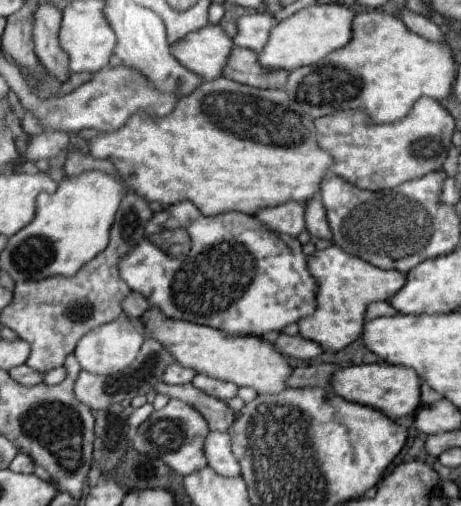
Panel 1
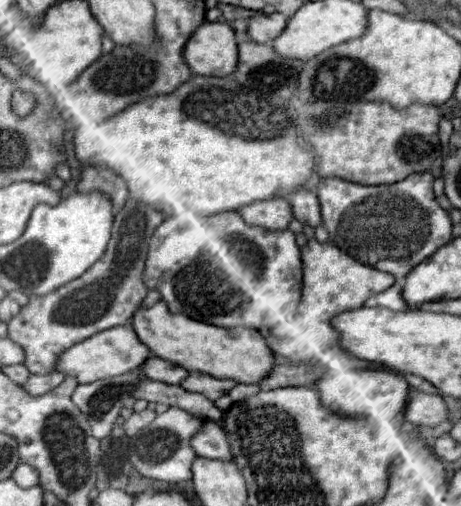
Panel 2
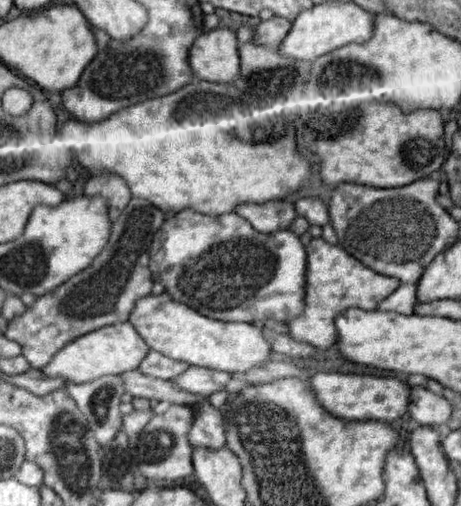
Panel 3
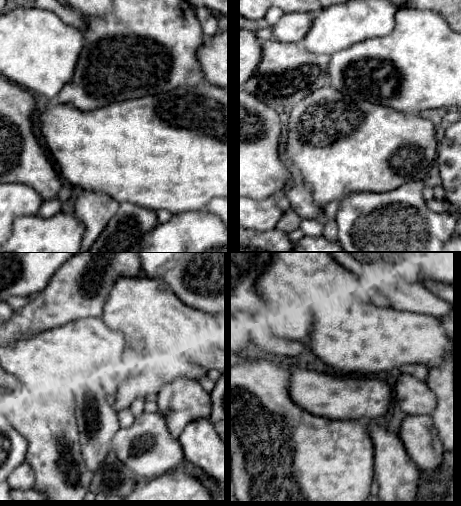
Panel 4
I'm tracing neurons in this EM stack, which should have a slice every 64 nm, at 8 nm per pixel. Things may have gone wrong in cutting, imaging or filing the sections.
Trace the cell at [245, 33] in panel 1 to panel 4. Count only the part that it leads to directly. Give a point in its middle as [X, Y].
[293, 27]

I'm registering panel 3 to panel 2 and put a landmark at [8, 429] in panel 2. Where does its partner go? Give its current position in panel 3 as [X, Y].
[10, 425]

